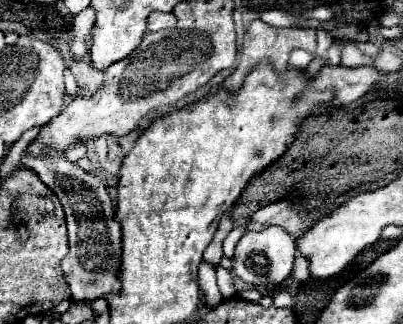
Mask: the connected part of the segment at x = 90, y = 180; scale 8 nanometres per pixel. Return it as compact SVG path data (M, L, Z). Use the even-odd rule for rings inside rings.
M23 153L21 167L35 171L35 175L41 177L41 181L59 197L63 205L69 229L69 253L61 267L71 287L73 301L95 301L111 293L119 293L119 257L123 233L115 221L115 205L103 181L97 175L83 171L77 163L67 161L61 153L45 153L43 157Z

